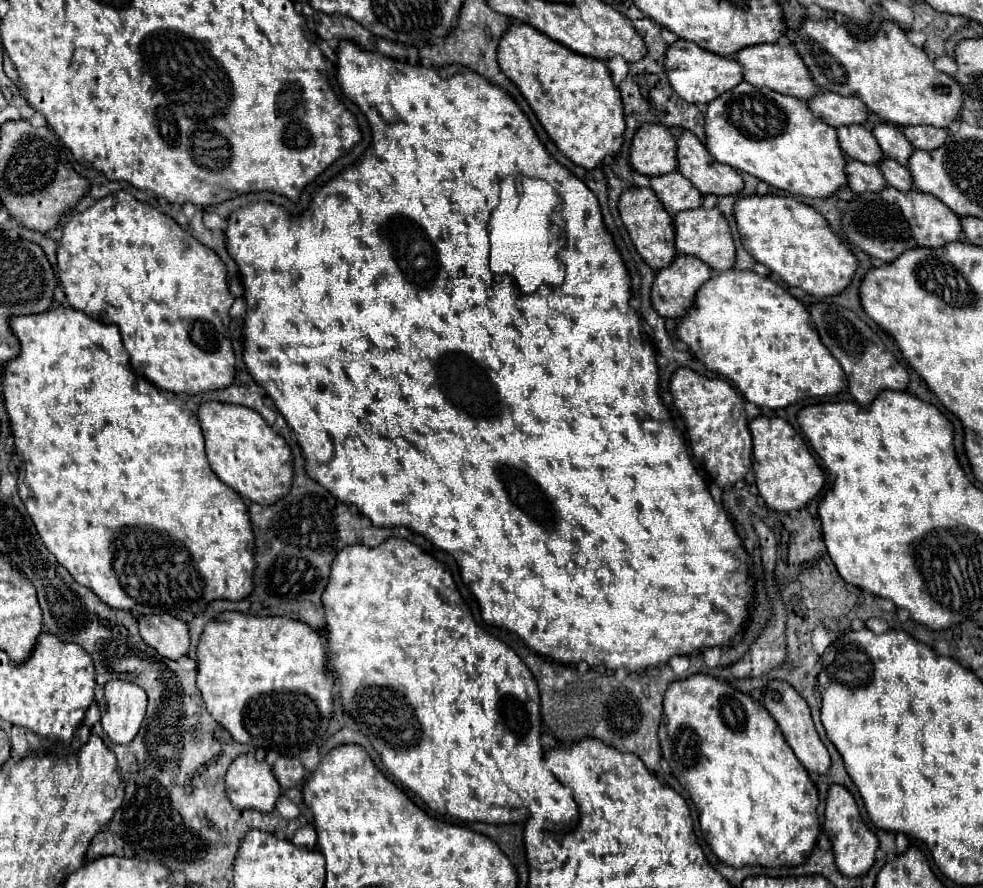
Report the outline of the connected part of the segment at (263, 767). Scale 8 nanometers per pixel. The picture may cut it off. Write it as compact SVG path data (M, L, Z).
M241 754L225 774L225 794L239 810L271 812L281 788L267 762L259 762L253 754Z

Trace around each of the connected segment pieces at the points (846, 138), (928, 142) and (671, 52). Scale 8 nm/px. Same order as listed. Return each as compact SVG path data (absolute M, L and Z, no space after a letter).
M861 124L841 126L837 128L837 136L839 136L841 150L853 160L859 160L865 164L877 164L877 160L883 158L881 148L873 138L871 130L867 130Z
M903 126L901 132L911 142L913 148L921 150L939 148L947 136L945 128L935 128L935 126Z
M677 40L675 44L667 46L663 64L665 64L665 74L669 78L669 86L673 88L673 92L679 98L699 106L707 104L709 100L717 98L721 92L737 86L743 80L741 66L733 58L711 54L707 50L701 50L697 44L685 42L685 40Z

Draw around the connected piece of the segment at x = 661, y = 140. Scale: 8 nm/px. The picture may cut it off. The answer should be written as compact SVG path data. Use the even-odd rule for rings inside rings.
M643 124L633 136L629 164L643 176L661 176L677 170L673 132L661 124Z

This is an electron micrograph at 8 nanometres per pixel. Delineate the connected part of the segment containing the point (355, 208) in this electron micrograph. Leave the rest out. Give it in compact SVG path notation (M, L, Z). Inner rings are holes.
M343 40L343 42L339 42L339 48L337 48L337 82L339 82L343 94L361 108L361 112L365 114L365 118L371 126L373 140L371 140L371 146L367 148L367 152L353 166L343 168L335 178L320 184L312 194L305 212L293 216L283 206L277 206L271 202L257 202L257 204L241 206L239 210L231 212L231 216L227 220L227 232L225 232L227 252L237 262L241 278L243 278L243 288L245 288L243 298L247 302L247 312L249 312L249 316L243 318L243 346L245 346L243 360L245 360L245 366L247 366L249 374L253 376L253 380L259 386L263 386L265 392L269 394L269 398L275 402L275 408L285 418L287 426L295 432L297 444L303 450L307 474L313 476L313 480L317 480L325 490L333 492L333 496L337 496L337 500L357 506L359 512L373 522L373 526L407 526L407 528L423 534L437 548L449 552L461 570L463 582L467 582L465 586L475 594L477 602L481 606L483 620L489 624L495 624L495 626L503 626L511 632L517 632L529 648L533 648L535 652L539 652L543 656L551 656L555 662L563 662L563 664L587 662L589 666L597 666L599 662L603 662L611 670L625 668L629 672L643 672L649 666L657 666L659 662L667 662L675 654L693 654L693 652L701 652L703 648L711 648L711 646L729 646L729 640L743 626L743 622L747 618L749 604L753 602L753 592L747 586L749 556L747 556L743 544L735 532L731 516L723 510L723 506L715 504L707 484L697 474L697 468L691 464L691 458L685 448L686 440L683 440L683 436L675 428L675 422L671 420L669 412L665 410L665 406L659 398L659 392L657 392L659 368L657 368L655 352L649 344L645 344L645 340L641 336L641 320L639 320L637 312L633 310L633 316L631 316L631 306L629 306L631 280L629 280L629 274L625 270L625 264L623 264L619 252L615 250L611 234L603 226L603 218L601 218L601 210L599 210L599 202L597 202L595 194L579 178L575 178L565 166L561 166L553 156L547 154L547 150L539 142L535 130L531 128L527 116L513 102L513 98L505 94L505 90L497 88L495 84L487 82L485 78L477 76L477 72L467 70L461 64L447 64L447 66L439 66L439 68L407 64L407 62L391 60L379 52L367 52L359 44L355 44L353 40ZM517 174L523 174L529 178L541 178L541 180L549 182L557 190L557 194L561 196L561 202L557 204L557 210L551 216L551 230L559 238L563 238L563 242L565 242L563 248L557 252L557 260L561 264L565 264L565 282L561 286L539 286L533 294L523 294L517 288L513 277L505 276L505 274L493 274L489 270L487 224L489 224L491 212L497 206L499 182L509 176L517 176Z

